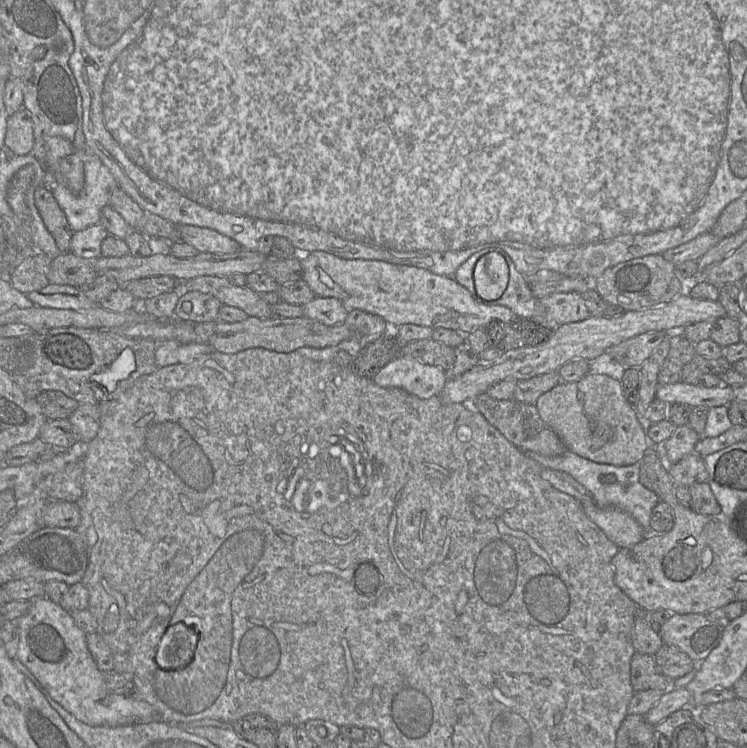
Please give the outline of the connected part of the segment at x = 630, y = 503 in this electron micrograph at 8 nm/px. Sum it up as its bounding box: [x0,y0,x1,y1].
[525,451,660,535]

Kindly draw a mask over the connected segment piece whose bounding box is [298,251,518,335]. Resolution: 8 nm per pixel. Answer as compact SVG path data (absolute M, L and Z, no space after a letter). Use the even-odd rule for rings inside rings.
M325 251L298 254L304 280L317 297L333 297L350 312L362 310L382 317L391 328L416 324L447 328L468 335L491 322L518 318L509 308L476 300L454 277L441 276L414 266L381 260L344 259Z

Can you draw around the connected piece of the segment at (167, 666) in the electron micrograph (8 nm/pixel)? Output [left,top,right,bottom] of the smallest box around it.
[157,623,197,670]

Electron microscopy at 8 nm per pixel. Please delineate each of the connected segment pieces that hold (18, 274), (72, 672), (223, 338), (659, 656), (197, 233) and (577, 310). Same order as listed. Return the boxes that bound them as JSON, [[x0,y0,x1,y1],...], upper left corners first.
[[9,252,52,294],[17,596,161,726],[192,317,355,354],[653,644,697,682],[179,225,241,254],[540,292,590,329]]

